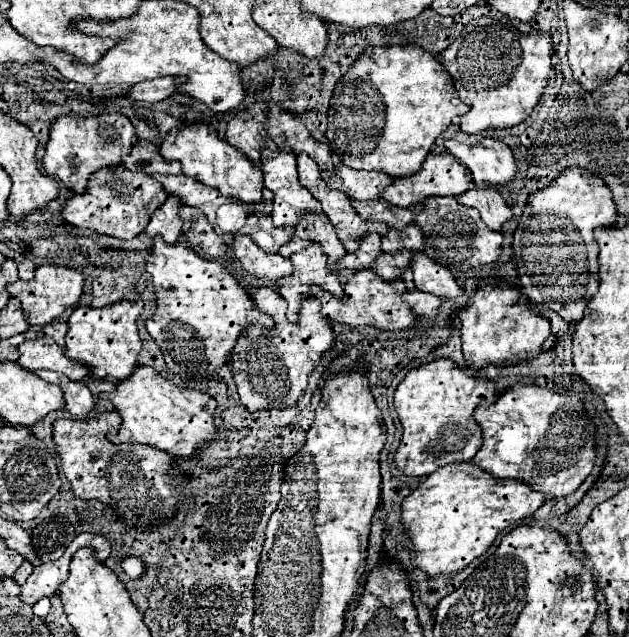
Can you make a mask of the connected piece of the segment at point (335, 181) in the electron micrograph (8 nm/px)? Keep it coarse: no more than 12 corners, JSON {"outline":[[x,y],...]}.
{"outline":[[339,163],[325,175],[331,189],[357,201],[379,201],[393,179]]}

